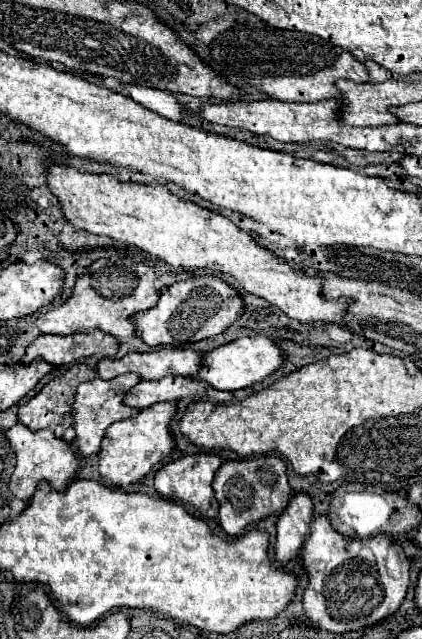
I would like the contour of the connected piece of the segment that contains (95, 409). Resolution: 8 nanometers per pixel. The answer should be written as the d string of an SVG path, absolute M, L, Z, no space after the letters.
M122 374L122 376L112 378L112 380L96 378L96 380L90 380L90 382L84 382L84 384L78 386L76 400L72 404L72 428L76 430L76 446L78 446L78 452L84 458L98 454L100 442L104 438L104 432L106 432L106 428L112 422L122 420L122 418L130 418L130 416L134 416L134 412L138 412L138 410L122 404L124 392L128 388L132 388L134 384L138 384L138 382L140 382L138 376L134 376L134 374Z

